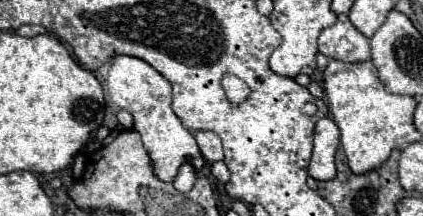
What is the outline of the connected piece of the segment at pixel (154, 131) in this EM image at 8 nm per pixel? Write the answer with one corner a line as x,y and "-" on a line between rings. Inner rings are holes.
118,56
110,60
110,72
106,76
104,90
105,106
112,110
128,110
134,118
134,130
142,136
144,148
148,150
150,164
154,164
154,176
164,182
172,182
178,174
178,168
190,160
194,170
204,166
204,158
198,150
198,144
190,130
184,128
182,120
172,110
172,86
170,82
156,72
150,64
132,56

